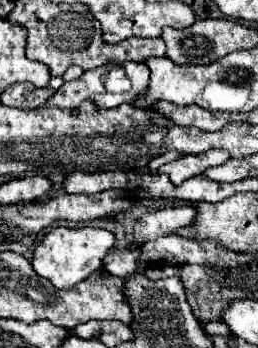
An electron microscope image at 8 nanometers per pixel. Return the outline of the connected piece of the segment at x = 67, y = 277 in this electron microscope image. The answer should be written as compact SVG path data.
M52 227L34 249L32 267L56 289L70 289L102 267L102 259L114 245L114 235L98 227Z

